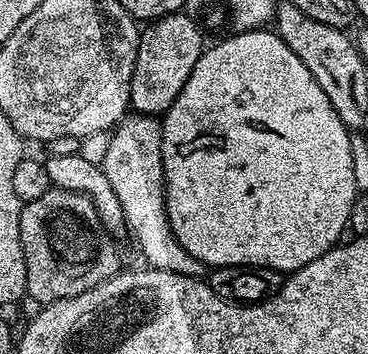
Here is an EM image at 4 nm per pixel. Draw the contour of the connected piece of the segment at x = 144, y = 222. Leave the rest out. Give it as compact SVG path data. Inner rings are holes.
M131 112L114 126L110 133L108 151L101 163L104 175L108 175L108 183L112 183L112 191L116 191L116 199L120 199L120 207L124 211L124 227L134 236L138 249L147 266L160 271L172 271L176 275L205 278L208 267L200 263L184 247L180 247L180 239L172 235L172 227L166 214L166 180L164 179L164 163L162 162L162 123L157 116Z

